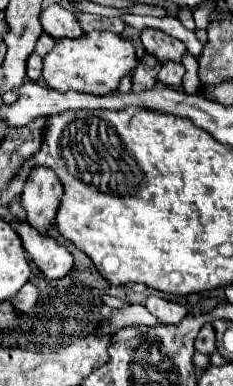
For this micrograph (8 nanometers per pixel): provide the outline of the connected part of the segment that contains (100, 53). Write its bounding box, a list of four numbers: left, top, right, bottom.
[43,30,137,96]

